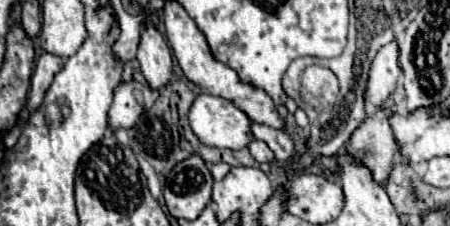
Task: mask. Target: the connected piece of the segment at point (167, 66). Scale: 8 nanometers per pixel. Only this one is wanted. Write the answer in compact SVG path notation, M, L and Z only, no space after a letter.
M147 26L141 32L137 60L139 60L141 72L143 72L149 88L155 92L165 88L171 82L171 78L175 76L171 50L169 50L163 34L155 26Z

